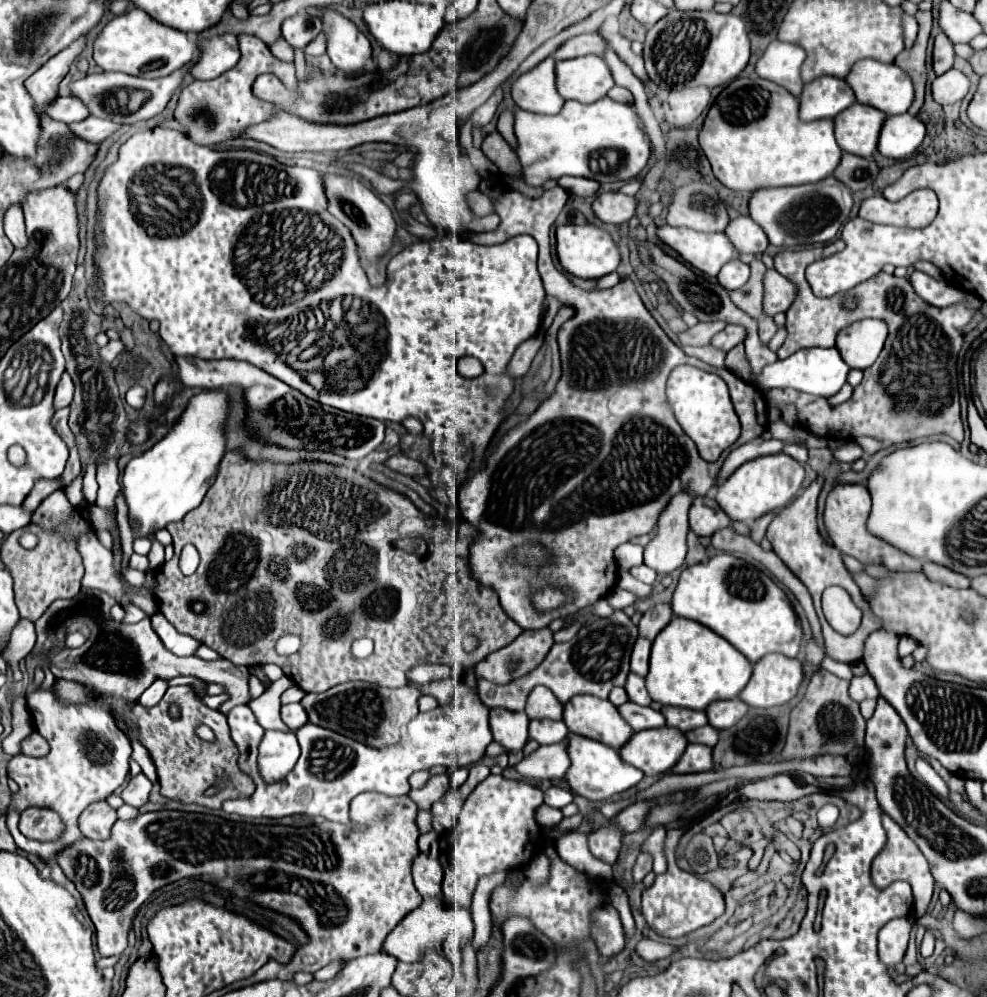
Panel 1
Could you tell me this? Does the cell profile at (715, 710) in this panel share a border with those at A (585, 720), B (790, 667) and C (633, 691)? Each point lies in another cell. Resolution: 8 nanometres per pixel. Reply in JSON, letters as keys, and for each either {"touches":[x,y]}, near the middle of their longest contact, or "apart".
{"A":"apart","B":{"touches":[744,701]},"C":"apart"}

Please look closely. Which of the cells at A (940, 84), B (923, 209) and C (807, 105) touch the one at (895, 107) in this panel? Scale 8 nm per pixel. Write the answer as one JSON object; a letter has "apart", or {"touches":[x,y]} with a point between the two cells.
{"A":"apart","B":"apart","C":{"touches":[852,89]}}

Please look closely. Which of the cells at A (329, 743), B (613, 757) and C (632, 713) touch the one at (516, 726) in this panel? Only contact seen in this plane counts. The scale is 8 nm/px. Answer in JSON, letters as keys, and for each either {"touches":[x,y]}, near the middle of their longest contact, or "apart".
{"A":{"touches":[490,726]},"B":"apart","C":"apart"}

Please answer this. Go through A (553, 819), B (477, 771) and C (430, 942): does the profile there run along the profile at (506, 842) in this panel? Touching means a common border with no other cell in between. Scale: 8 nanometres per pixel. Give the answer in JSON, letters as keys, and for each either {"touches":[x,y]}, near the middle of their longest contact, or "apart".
{"A":{"touches":[535,817]},"B":{"touches":[477,784]},"C":{"touches":[456,905]}}

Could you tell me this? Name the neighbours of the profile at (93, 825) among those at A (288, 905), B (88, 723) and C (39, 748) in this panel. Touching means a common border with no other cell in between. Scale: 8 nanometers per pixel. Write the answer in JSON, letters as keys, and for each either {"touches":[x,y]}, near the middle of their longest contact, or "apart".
{"A":{"touches":[104,838]},"B":{"touches":[81,813]},"C":"apart"}

